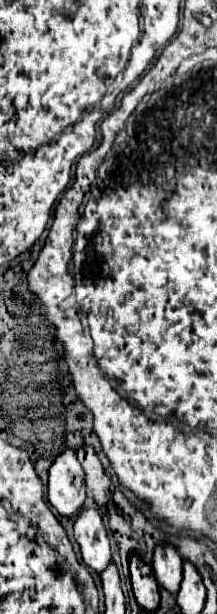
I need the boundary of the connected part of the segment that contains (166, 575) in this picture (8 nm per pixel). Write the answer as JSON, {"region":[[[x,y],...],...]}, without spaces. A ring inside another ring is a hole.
{"region":[[[157,545],[151,567],[157,577],[159,587],[163,587],[171,595],[175,595],[181,585],[181,569],[183,569],[183,561],[177,555],[177,551],[171,545],[167,545],[167,547]]]}

